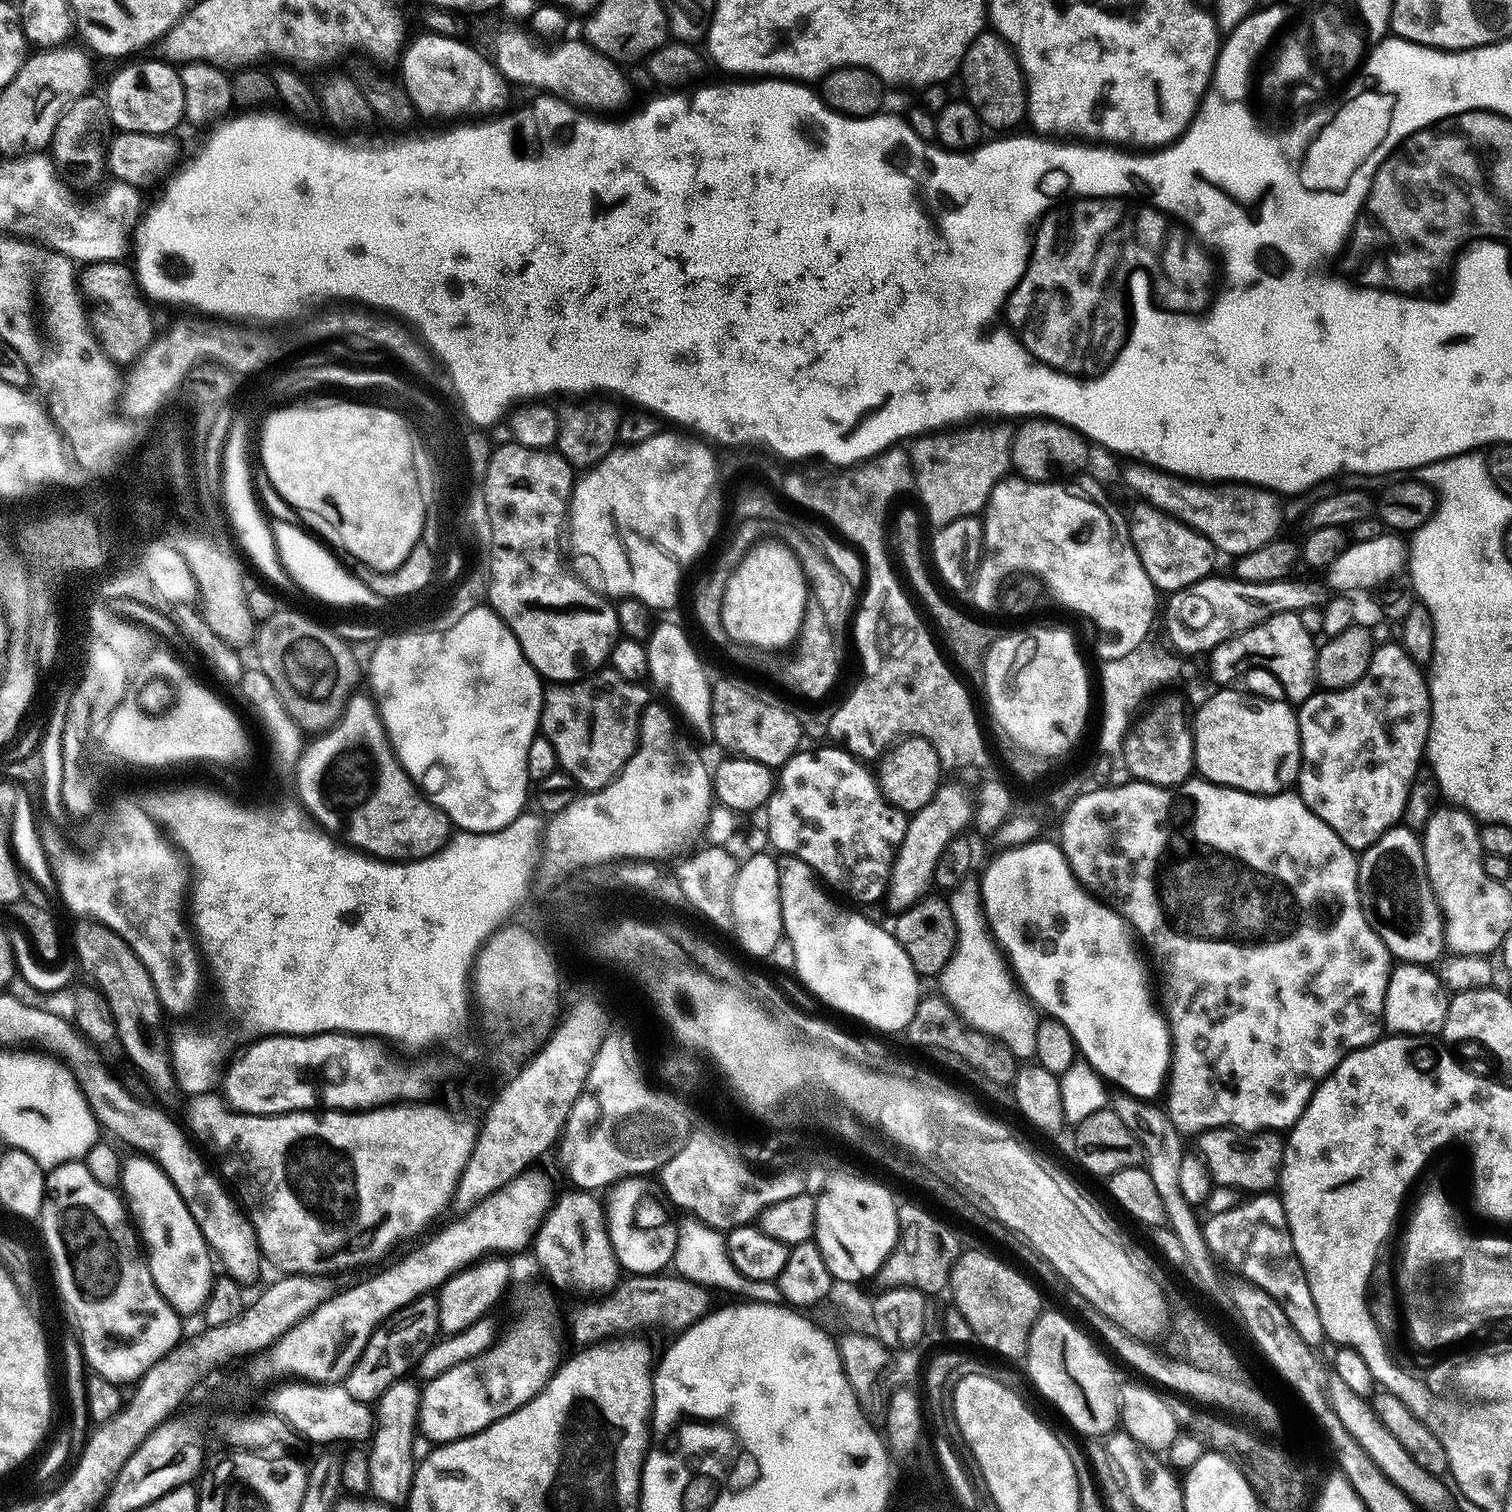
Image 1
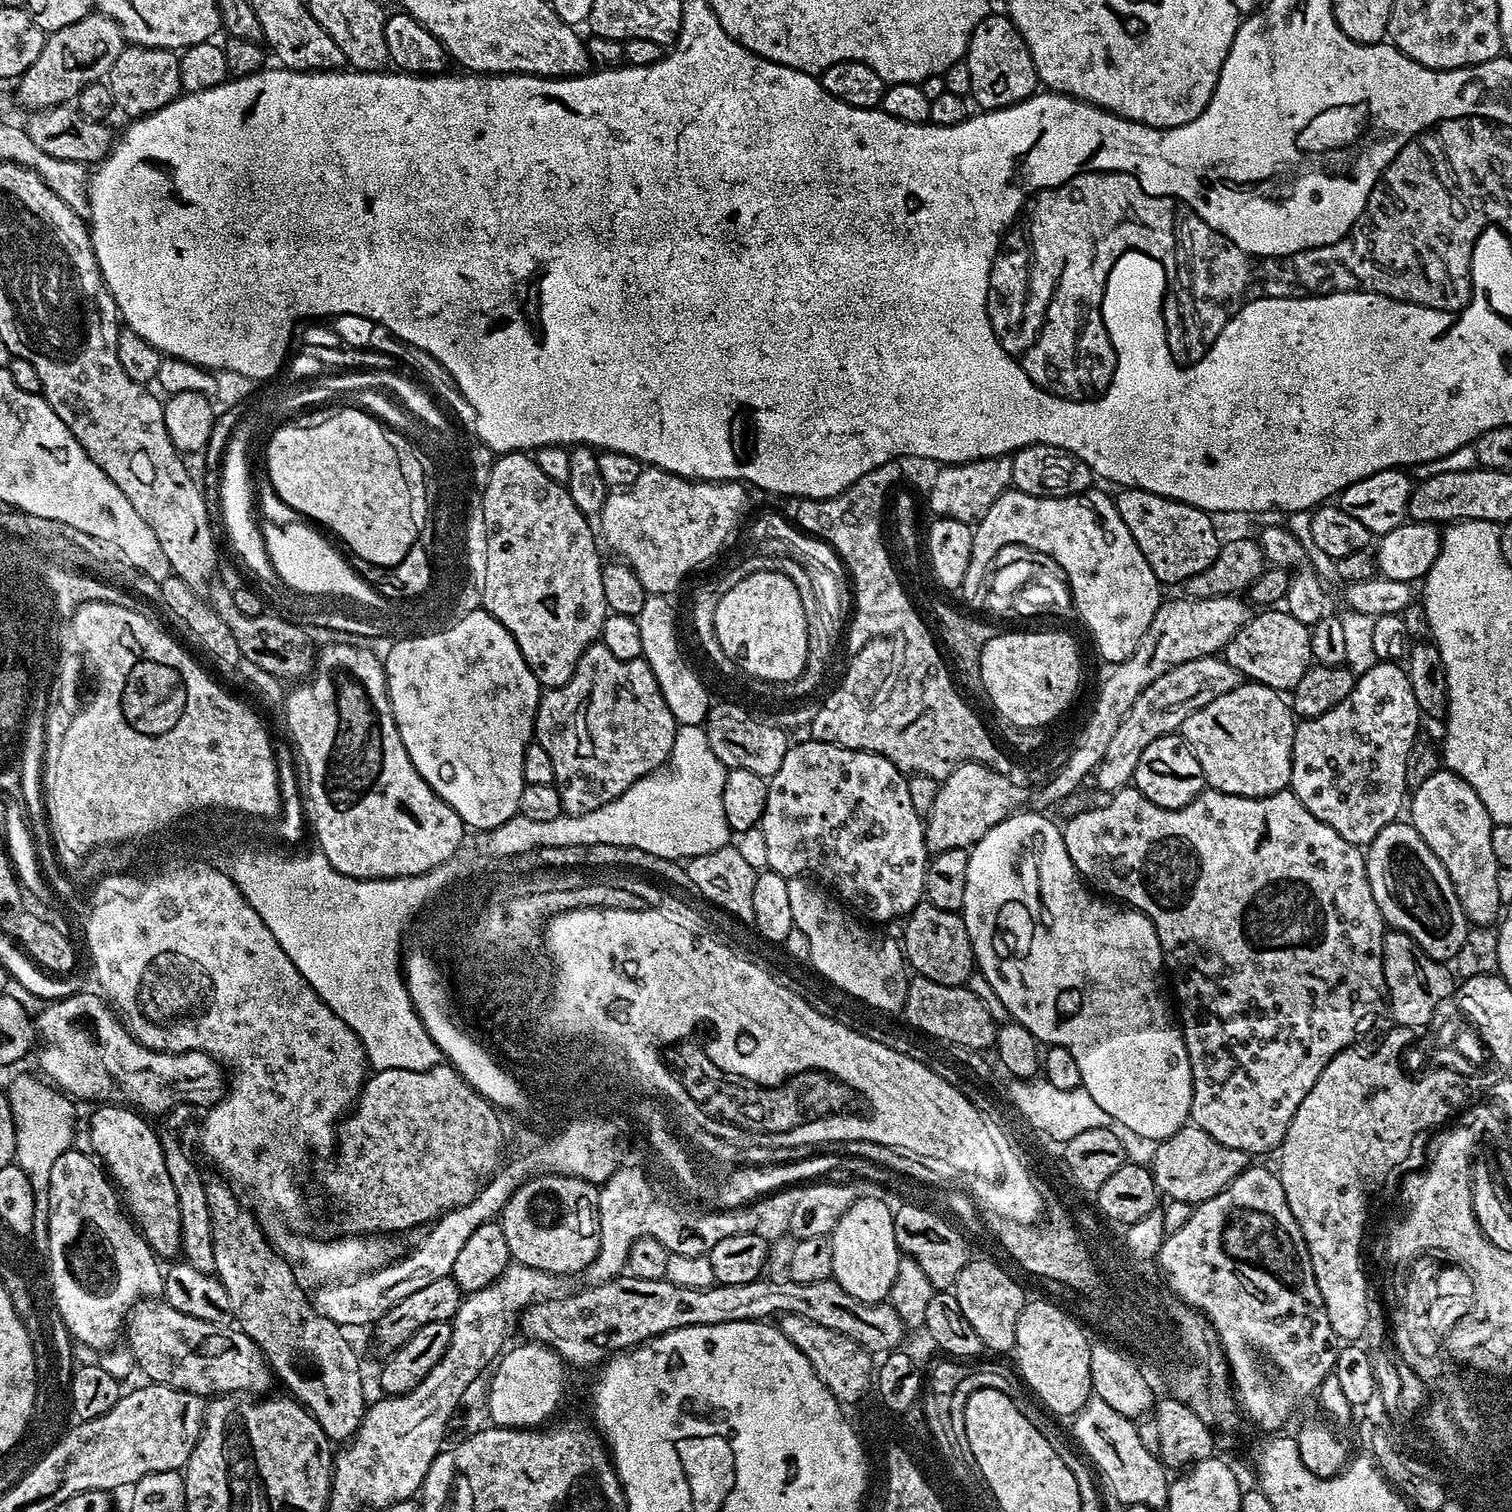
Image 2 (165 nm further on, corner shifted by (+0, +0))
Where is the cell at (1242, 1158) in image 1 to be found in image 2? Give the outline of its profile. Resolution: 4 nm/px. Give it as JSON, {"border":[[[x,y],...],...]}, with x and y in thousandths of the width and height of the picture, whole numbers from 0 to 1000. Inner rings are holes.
{"border":[[[788,742],[774,750],[774,753],[767,755],[764,759],[761,772],[765,786],[769,790],[771,788],[773,794],[778,794],[789,798],[805,791],[827,770],[826,763],[808,758],[808,755],[800,753],[798,747]]]}

